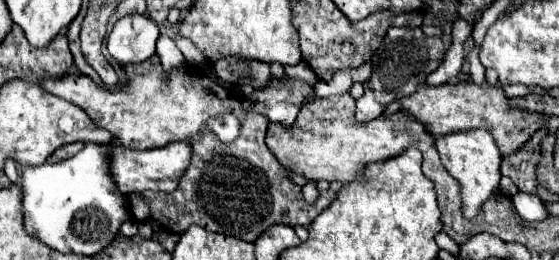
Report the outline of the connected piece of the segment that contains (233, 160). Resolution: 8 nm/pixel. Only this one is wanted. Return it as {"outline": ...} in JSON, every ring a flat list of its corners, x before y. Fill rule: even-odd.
{"outline":[[158,54,142,64,124,66,124,70,128,72,130,82,120,92,108,92,84,74,44,80,42,88,84,108,96,126,108,130,126,148,160,148,172,140,188,140,192,144,190,166,174,192,142,192,150,206,150,216,166,230,184,232,194,222,210,232,254,242,274,222,310,226,318,212,334,202,336,194,332,190,320,192,314,204,304,200,300,186,280,172,278,160,264,142,270,120,266,116,246,112,242,102,210,76,194,72,192,68,174,68,164,72],[226,112,238,114,240,122,240,136,228,144,220,142,210,134,210,130,206,130,210,118,218,118]]}

